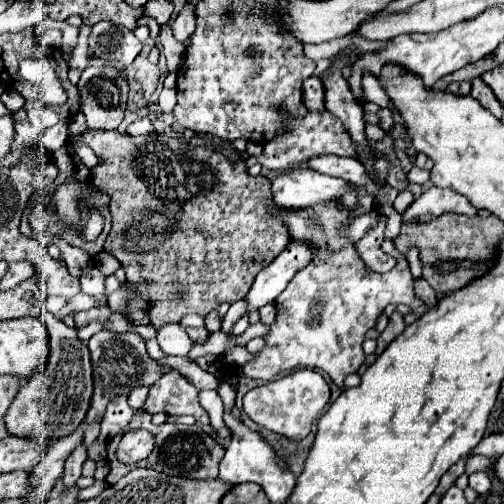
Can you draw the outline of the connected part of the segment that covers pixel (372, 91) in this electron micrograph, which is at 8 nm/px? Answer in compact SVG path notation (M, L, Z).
M368 72L362 74L362 98L364 98L366 102L374 102L374 104L378 104L378 106L382 106L382 108L394 110L394 106L392 106L388 94L382 90L380 82L378 82L372 74L368 74Z

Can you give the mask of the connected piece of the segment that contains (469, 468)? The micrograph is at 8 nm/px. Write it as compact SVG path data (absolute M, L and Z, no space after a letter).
M468 456L466 458L466 474L472 474L476 470L488 470L492 468L492 462L490 458L484 458L484 456Z

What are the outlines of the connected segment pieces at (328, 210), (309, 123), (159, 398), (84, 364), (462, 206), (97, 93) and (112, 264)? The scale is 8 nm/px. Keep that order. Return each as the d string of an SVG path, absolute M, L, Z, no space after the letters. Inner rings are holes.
M360 190L360 210L348 212L348 210L340 210L340 206L310 206L304 210L296 210L290 214L284 214L284 222L292 234L292 238L306 238L314 244L316 254L314 260L300 270L292 282L286 286L286 290L276 298L276 320L270 326L270 332L266 334L266 346L258 352L258 356L242 366L242 372L248 378L260 378L260 380L272 380L278 372L286 372L286 370L296 370L296 368L320 368L324 370L332 382L336 382L340 388L344 378L352 372L356 372L360 368L360 364L364 362L364 350L362 350L362 342L364 342L364 334L374 328L378 316L382 314L382 310L388 304L405 304L411 309L422 304L414 292L412 292L412 274L410 274L410 266L404 254L400 254L398 250L394 250L390 240L384 240L382 250L390 252L396 258L396 266L386 272L386 274L378 274L372 272L364 266L362 258L358 256L358 252L354 250L354 244L350 244L344 236L338 234L338 228L356 214L368 212L374 208L374 200L372 196L364 194Z
M308 112L304 118L288 120L286 130L288 132L284 136L272 140L272 142L266 142L266 146L263 146L262 153L259 156L249 157L246 160L246 166L249 168L259 163L269 170L282 171L297 167L315 156L322 156L322 154L336 154L336 156L356 158L356 148L352 146L352 140L350 140L348 132L344 130L342 122L338 118L334 118L332 114L328 114L328 112L324 112L324 114L310 114Z
M170 370L150 388L148 400L144 402L144 410L150 414L164 412L172 416L192 414L198 422L210 424L208 412L198 402L198 388L190 384L178 370Z
M46 312L42 320L50 334L48 358L44 362L44 368L36 370L28 378L28 382L22 384L4 420L12 436L32 436L40 442L48 438L48 442L52 442L54 438L72 434L76 426L84 420L92 398L92 366L90 350L86 342L78 338L78 328L66 326L50 312Z
M432 186L430 190L426 190L418 200L414 200L400 216L402 222L432 222L434 218L442 216L442 214L464 214L464 216L478 216L478 210L468 202L468 198L464 198L462 194L454 192L454 190L442 190Z
M90 66L78 80L82 114L90 130L116 130L124 118L128 82L112 66Z
M100 250L100 252L94 256L94 264L96 264L106 276L114 274L114 270L120 266L120 262L118 262L110 252L106 252L106 250Z

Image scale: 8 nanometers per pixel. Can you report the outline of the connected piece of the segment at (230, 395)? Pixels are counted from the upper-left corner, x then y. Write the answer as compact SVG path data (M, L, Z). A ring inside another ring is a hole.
M222 382L218 392L220 392L220 398L224 400L224 410L226 410L226 412L232 412L232 408L234 408L234 400L236 400L234 386L228 384L228 382Z

